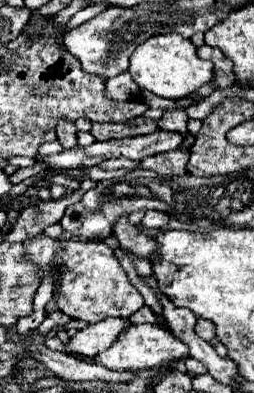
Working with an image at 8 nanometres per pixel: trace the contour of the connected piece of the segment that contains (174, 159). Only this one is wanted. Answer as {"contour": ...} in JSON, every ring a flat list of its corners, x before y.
{"contour":[[177,149,143,159,141,169,153,169,159,175,183,175,187,173,187,161,189,161,189,151]]}

